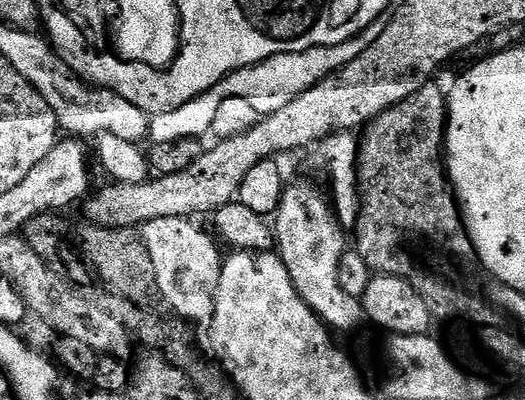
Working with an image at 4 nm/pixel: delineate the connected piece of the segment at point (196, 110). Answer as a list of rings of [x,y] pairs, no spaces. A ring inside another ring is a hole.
[[[379,18],[371,25],[364,27],[358,35],[339,45],[312,47],[303,53],[276,55],[267,61],[255,64],[253,67],[245,67],[242,71],[232,71],[226,79],[216,83],[207,93],[187,101],[187,105],[175,109],[171,113],[156,116],[149,124],[149,135],[152,142],[166,143],[176,139],[201,139],[205,137],[205,134],[208,136],[213,129],[215,112],[218,111],[219,105],[223,105],[223,101],[227,97],[243,97],[243,101],[251,101],[251,105],[255,105],[258,116],[261,117],[283,109],[283,105],[291,105],[291,101],[295,101],[295,97],[299,97],[299,93],[307,93],[307,89],[311,89],[331,73],[335,73],[351,61],[355,61],[355,57],[359,57],[359,53],[363,53],[363,49],[367,49],[367,45],[374,43],[379,37],[379,33],[383,33],[385,25],[386,20]]]

